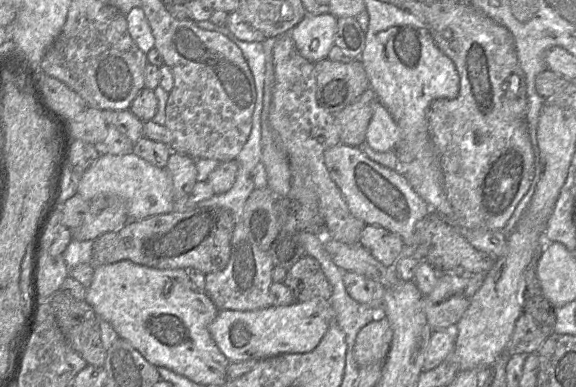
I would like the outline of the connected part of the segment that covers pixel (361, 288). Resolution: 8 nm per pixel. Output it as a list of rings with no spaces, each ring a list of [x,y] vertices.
[[[344,272],[343,282],[348,294],[355,301],[374,308],[383,308],[387,287],[378,281],[354,272]]]

